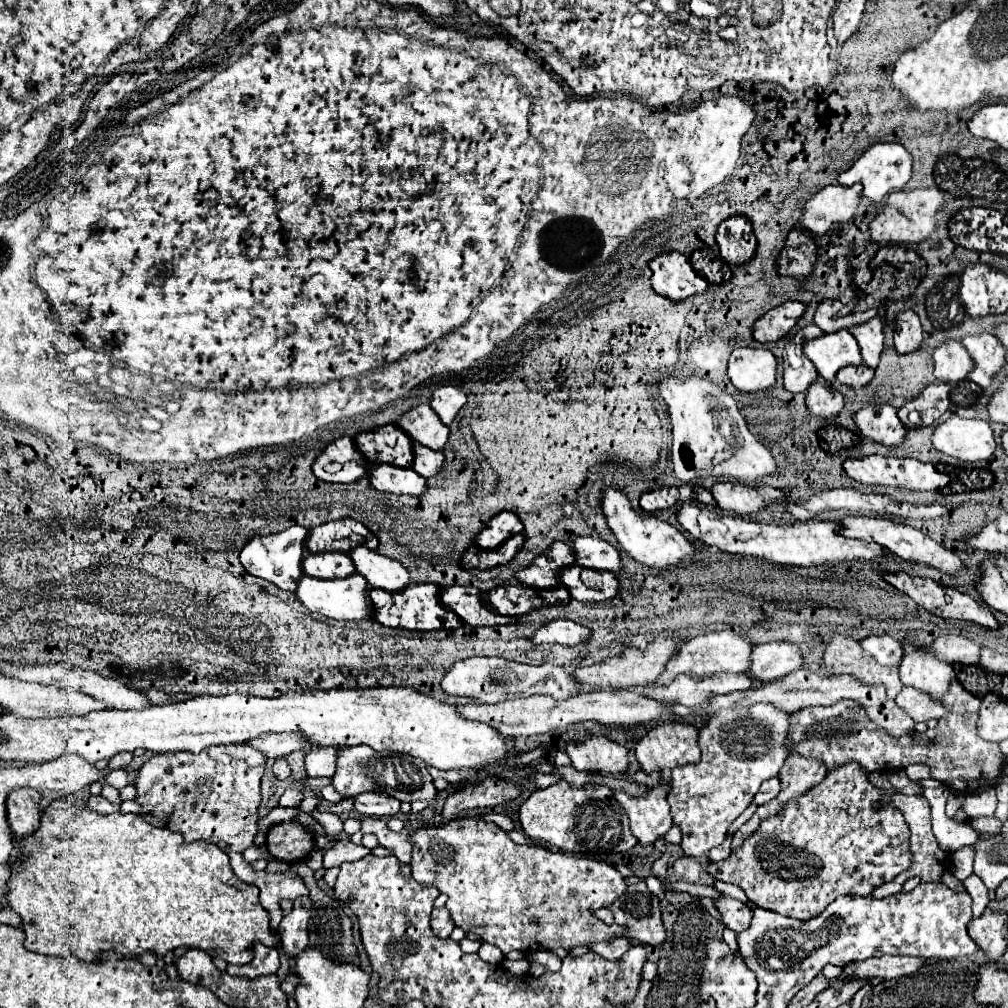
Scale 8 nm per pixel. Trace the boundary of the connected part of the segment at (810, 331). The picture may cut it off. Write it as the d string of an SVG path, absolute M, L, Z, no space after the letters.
M811 323L811 325L807 325L803 331L799 331L797 335L795 335L795 343L799 343L799 341L805 341L805 339L817 339L817 337L821 337L821 335L825 335L819 327L815 327L815 323Z

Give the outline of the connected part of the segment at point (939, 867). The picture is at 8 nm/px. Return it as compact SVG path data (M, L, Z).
M895 793L889 797L889 803L899 809L905 817L905 823L911 831L911 853L913 853L913 865L909 871L901 873L899 877L895 877L889 885L883 885L883 887L875 887L875 891L871 893L873 897L889 897L889 895L895 895L901 891L901 885L909 879L909 877L919 877L921 881L933 881L933 883L941 883L941 877L943 873L949 869L951 865L951 855L947 851L943 851L937 841L935 841L935 835L931 831L931 815L929 815L929 803L927 799L921 795L921 797L915 797L915 795L901 795L901 793Z

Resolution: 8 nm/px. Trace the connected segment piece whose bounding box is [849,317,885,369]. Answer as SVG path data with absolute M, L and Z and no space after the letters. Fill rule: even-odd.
M875 317L875 319L871 319L863 325L851 327L849 331L855 335L855 339L861 347L861 355L863 355L865 365L875 369L879 365L879 357L881 357L881 351L883 351L883 341L885 341L881 319Z

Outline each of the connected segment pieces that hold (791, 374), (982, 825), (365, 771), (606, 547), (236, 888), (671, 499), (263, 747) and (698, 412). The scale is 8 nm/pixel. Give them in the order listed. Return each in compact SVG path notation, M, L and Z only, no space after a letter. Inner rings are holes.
M787 353L783 357L785 357L785 361L783 361L783 385L785 385L785 389L793 391L793 393L807 391L809 385L815 383L815 377L819 377L819 373L815 371L815 365L809 363L809 359L803 355L803 365L795 369L795 367L791 367Z
M977 817L977 819L971 819L971 825L979 831L979 833L999 833L1001 829L1001 821L997 817Z
M347 747L339 751L337 771L333 777L333 787L343 797L355 797L363 791L379 791L387 793L399 801L433 801L437 789L433 785L433 777L427 773L427 767L421 759L413 755L395 755L395 753L379 753L371 747Z
M579 537L573 543L577 565L595 569L595 571L613 571L619 573L623 569L623 561L619 551L599 537Z
M57 799L41 815L41 827L31 837L21 839L19 845L21 845L23 861L13 869L15 873L11 873L7 899L9 899L9 907L13 911L17 911L23 919L23 931L27 935L25 947L31 949L31 951L55 955L55 953L59 953L59 943L63 943L79 959L99 961L99 953L103 953L103 951L115 951L121 957L139 957L143 953L153 953L157 957L165 957L169 951L175 951L177 947L203 945L203 949L211 957L221 957L223 961L233 963L233 965L245 965L245 963L251 963L253 945L257 941L263 943L265 947L277 947L279 945L279 935L271 929L269 911L265 911L259 903L259 889L253 887L253 885L245 885L235 877L235 873L229 867L229 857L227 857L225 851L221 851L217 845L211 845L207 841L187 843L183 839L183 835L167 831L167 829L153 827L147 821L143 821L141 815L135 815L135 813L125 815L125 813L119 813L119 811L111 813L111 815L101 815L101 813L87 811L87 809L75 809L75 807L67 805L63 799Z
M655 489L649 491L641 497L641 509L645 513L655 513L655 511L665 511L669 507L673 507L675 503L679 503L679 489ZM673 491L677 491L677 497L671 495Z
M271 733L271 735L261 735L259 739L251 739L251 743L243 743L249 747L255 747L257 751L263 751L265 757L275 759L275 757L285 757L293 751L309 751L311 743L303 739L303 735L295 733Z
M669 377L661 381L661 395L669 405L673 435L671 461L679 481L705 489L711 489L719 481L757 487L763 477L777 473L771 471L777 467L771 451L751 435L735 399L721 387L699 377Z

